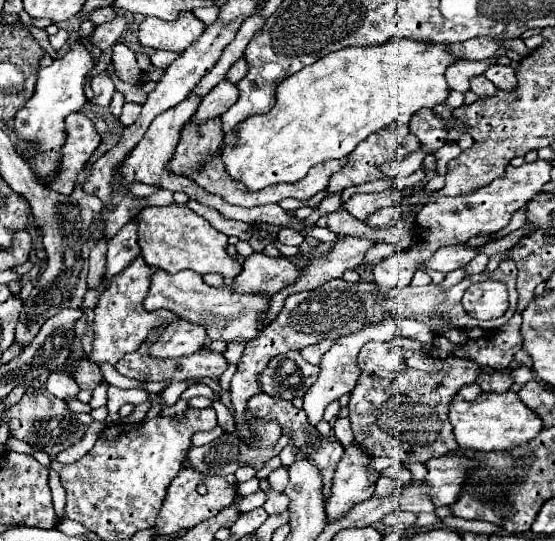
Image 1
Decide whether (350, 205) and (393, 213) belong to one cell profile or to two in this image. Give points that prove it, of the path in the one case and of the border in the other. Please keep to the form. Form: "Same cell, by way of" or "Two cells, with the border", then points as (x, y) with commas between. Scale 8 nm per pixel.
Two cells, with the border (364, 221), (371, 214), (373, 214), (373, 212), (376, 212), (381, 208), (393, 207), (398, 204), (401, 204)

